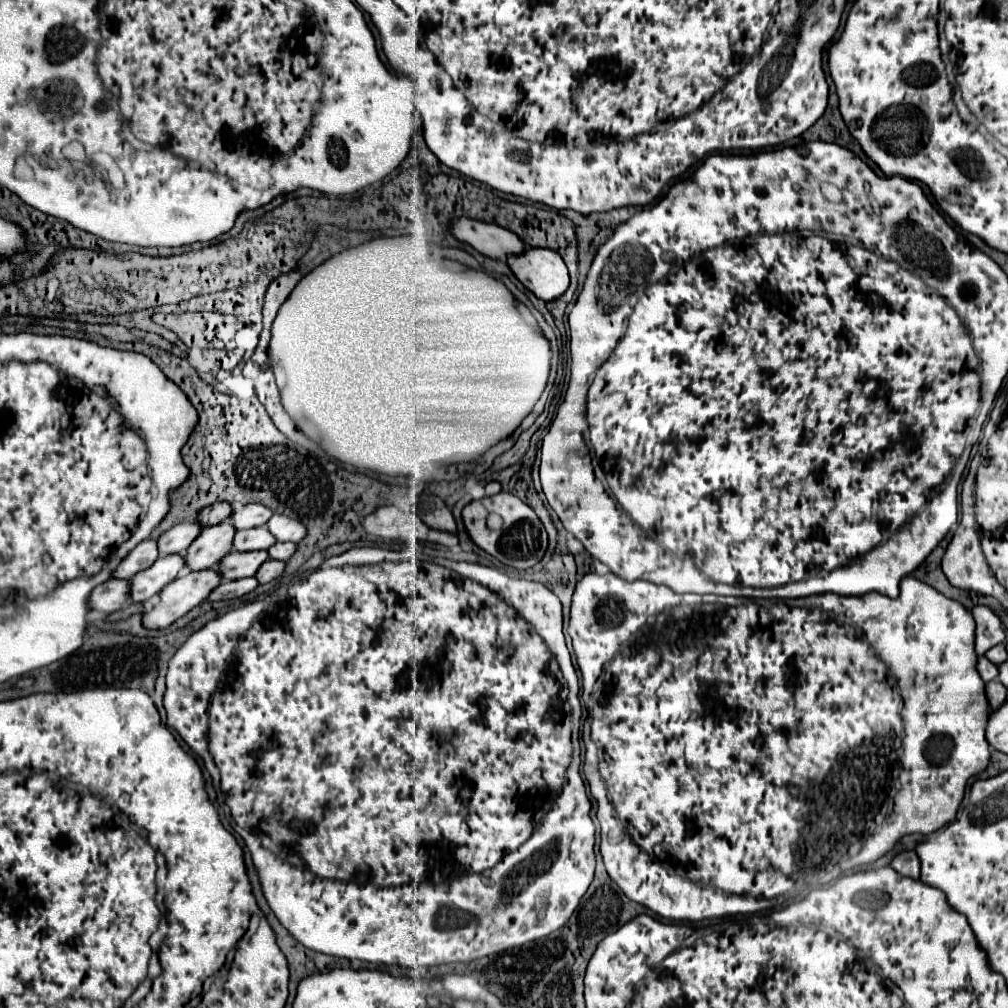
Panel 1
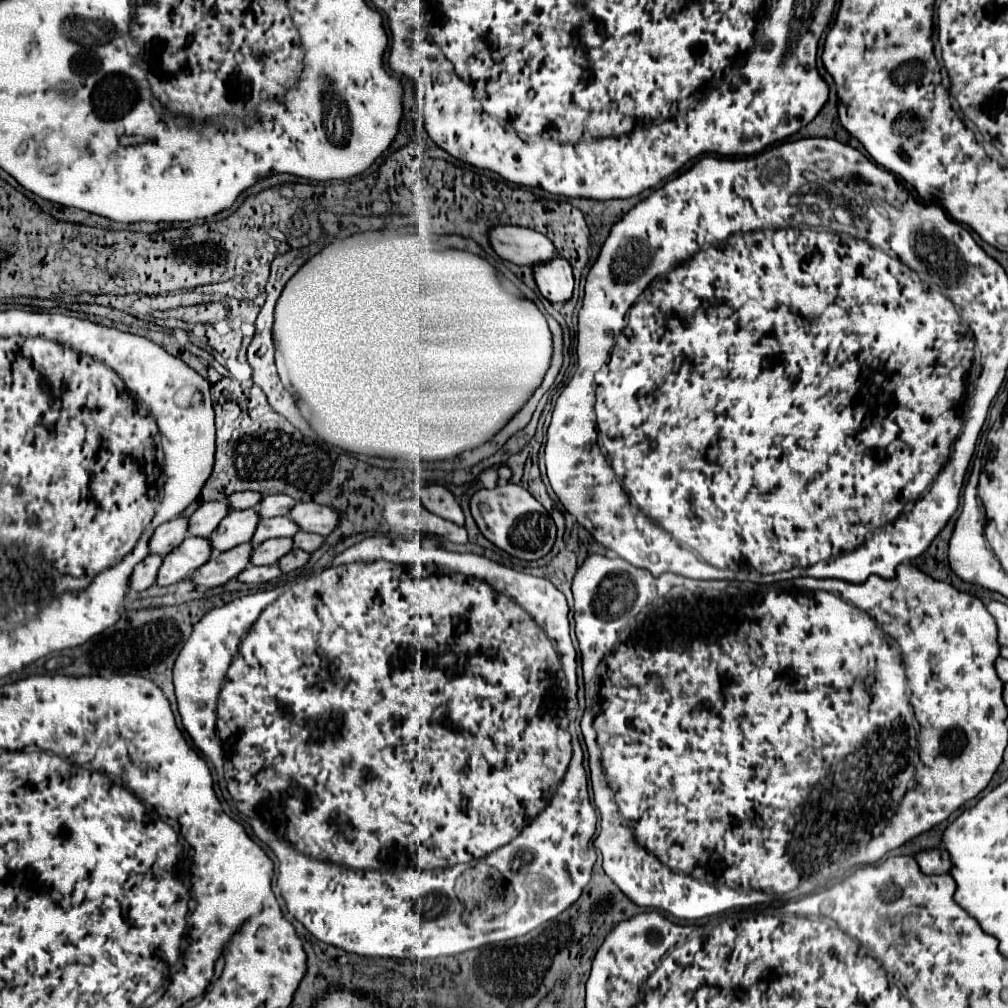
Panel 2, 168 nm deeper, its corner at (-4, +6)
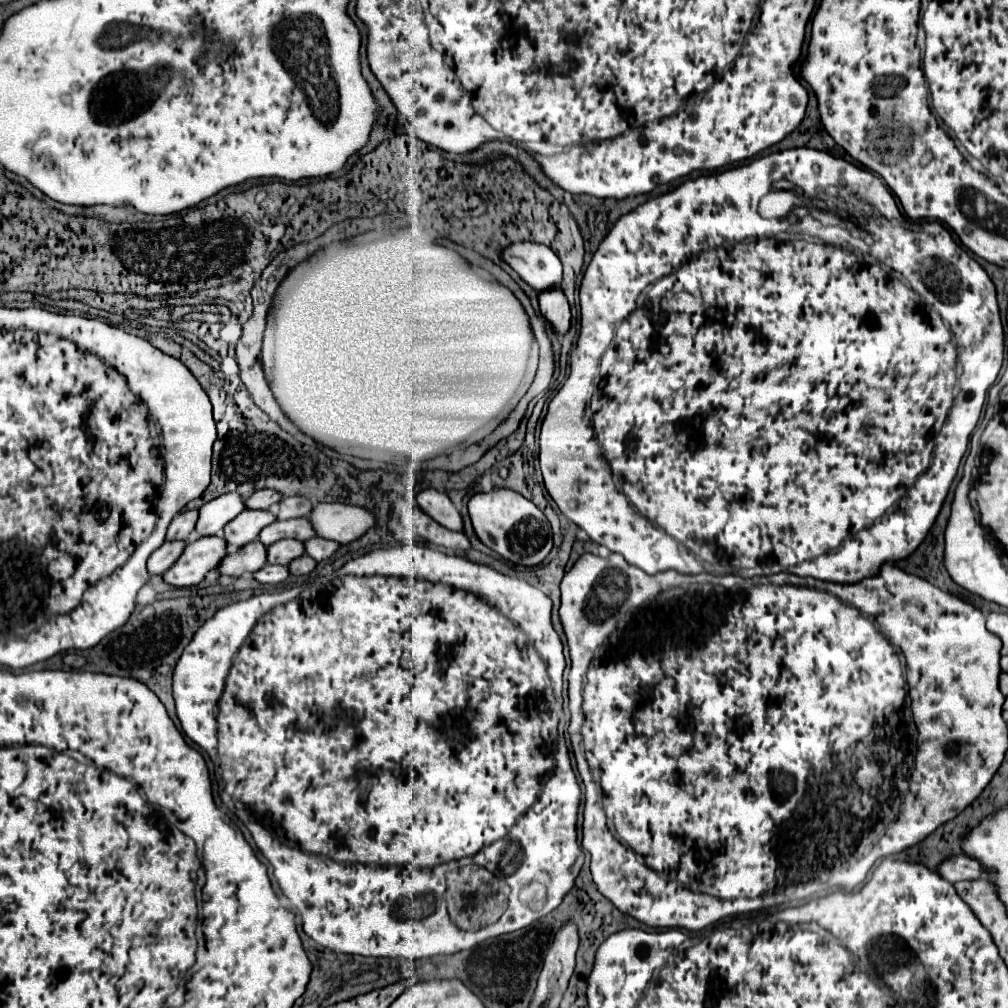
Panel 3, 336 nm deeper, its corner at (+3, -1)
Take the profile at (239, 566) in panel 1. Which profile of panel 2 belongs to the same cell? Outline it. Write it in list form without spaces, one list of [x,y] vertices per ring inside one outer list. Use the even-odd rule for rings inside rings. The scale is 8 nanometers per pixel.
[[[281,537],[281,539],[269,539],[255,547],[251,555],[253,565],[273,565],[277,563],[283,555],[287,555],[293,549],[293,539],[291,537]]]

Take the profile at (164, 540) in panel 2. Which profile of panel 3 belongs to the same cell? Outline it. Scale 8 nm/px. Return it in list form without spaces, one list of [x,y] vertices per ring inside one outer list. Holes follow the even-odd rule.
[[[190,510],[190,512],[180,512],[168,526],[168,534],[166,540],[168,542],[176,542],[176,540],[188,540],[190,534],[194,532],[194,524],[198,520],[198,510]]]

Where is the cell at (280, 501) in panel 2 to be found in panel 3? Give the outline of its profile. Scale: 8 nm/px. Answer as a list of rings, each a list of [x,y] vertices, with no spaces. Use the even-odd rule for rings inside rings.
[[[290,496],[290,498],[282,498],[278,504],[278,520],[288,520],[288,518],[300,518],[306,516],[310,512],[312,504],[310,500],[304,500],[302,496]]]

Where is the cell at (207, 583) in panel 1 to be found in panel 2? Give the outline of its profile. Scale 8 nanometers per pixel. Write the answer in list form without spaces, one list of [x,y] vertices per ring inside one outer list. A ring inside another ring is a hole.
[[[243,543],[237,545],[235,549],[229,549],[227,553],[219,553],[213,555],[195,575],[195,587],[217,587],[227,583],[229,579],[237,577],[247,565],[249,565],[249,557],[251,557],[251,549],[253,543]]]

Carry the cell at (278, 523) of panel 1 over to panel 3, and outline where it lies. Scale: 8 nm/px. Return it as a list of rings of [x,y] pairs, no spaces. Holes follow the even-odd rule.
[[[316,504],[306,518],[320,538],[338,544],[348,544],[374,526],[374,516],[370,512],[348,504]]]

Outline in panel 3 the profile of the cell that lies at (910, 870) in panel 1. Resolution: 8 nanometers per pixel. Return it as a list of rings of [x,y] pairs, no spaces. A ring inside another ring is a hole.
[[[958,854],[958,856],[952,856],[952,858],[946,858],[940,862],[938,870],[936,870],[944,880],[948,880],[950,884],[958,882],[958,880],[976,880],[982,876],[982,870],[980,870],[980,864],[964,854]]]

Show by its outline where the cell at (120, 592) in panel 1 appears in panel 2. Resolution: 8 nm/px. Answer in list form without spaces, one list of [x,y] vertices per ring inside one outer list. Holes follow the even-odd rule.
[[[149,555],[145,557],[133,571],[131,575],[131,589],[135,591],[143,591],[147,587],[151,587],[155,583],[155,577],[157,577],[157,571],[159,571],[159,565],[163,563],[163,557],[155,557],[155,555]]]

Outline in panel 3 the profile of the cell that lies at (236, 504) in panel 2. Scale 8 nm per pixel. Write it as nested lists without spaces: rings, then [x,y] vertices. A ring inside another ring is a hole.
[[[258,490],[250,498],[246,498],[244,504],[246,504],[246,508],[252,508],[252,510],[270,510],[270,506],[276,506],[280,502],[280,498],[282,496],[278,492]]]

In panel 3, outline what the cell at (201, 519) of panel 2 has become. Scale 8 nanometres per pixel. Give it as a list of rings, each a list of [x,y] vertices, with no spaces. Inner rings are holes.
[[[224,494],[206,502],[194,528],[196,536],[222,536],[224,526],[244,510],[244,500],[238,494]]]

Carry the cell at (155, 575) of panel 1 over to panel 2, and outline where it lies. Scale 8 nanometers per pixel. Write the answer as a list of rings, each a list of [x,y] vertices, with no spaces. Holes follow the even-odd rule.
[[[187,537],[177,549],[165,555],[157,575],[157,585],[173,585],[185,579],[191,571],[205,565],[211,557],[211,541],[205,537]]]

